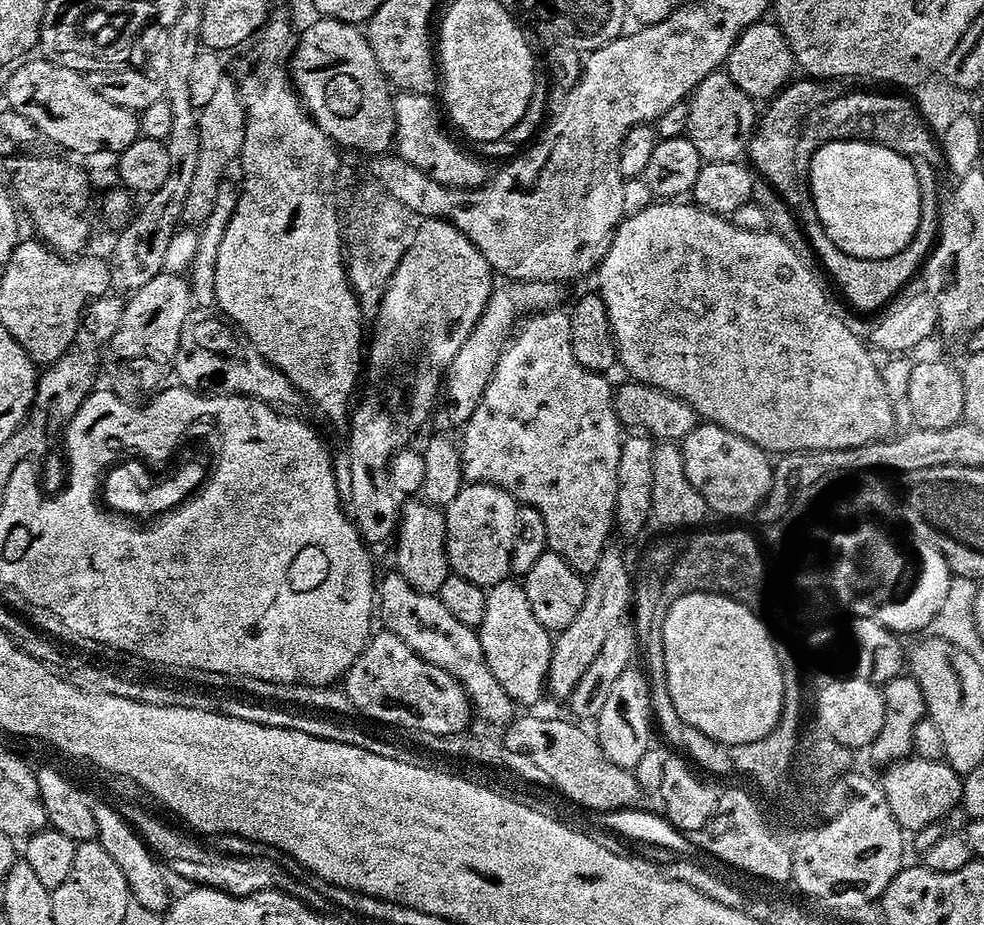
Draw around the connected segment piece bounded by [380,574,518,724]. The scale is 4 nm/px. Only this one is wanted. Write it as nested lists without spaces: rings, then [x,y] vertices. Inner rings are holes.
[[[400,574],[391,578],[385,594],[383,591],[380,604],[382,616],[384,612],[383,627],[402,638],[402,642],[406,642],[406,646],[410,646],[410,650],[417,652],[426,662],[446,670],[463,684],[479,719],[481,716],[492,724],[508,724],[512,719],[517,719],[518,705],[490,670],[477,629],[458,622],[458,618],[446,610],[439,598],[414,590]]]

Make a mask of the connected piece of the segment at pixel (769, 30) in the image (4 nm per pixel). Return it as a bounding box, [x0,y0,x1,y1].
[726,22,797,102]

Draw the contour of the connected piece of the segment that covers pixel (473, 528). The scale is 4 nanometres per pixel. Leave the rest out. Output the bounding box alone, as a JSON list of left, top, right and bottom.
[446,483,522,589]

